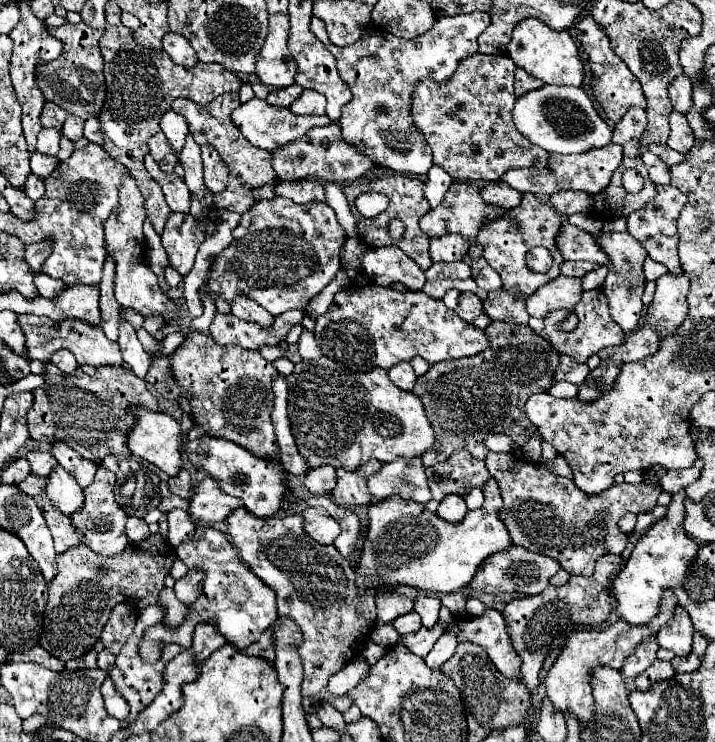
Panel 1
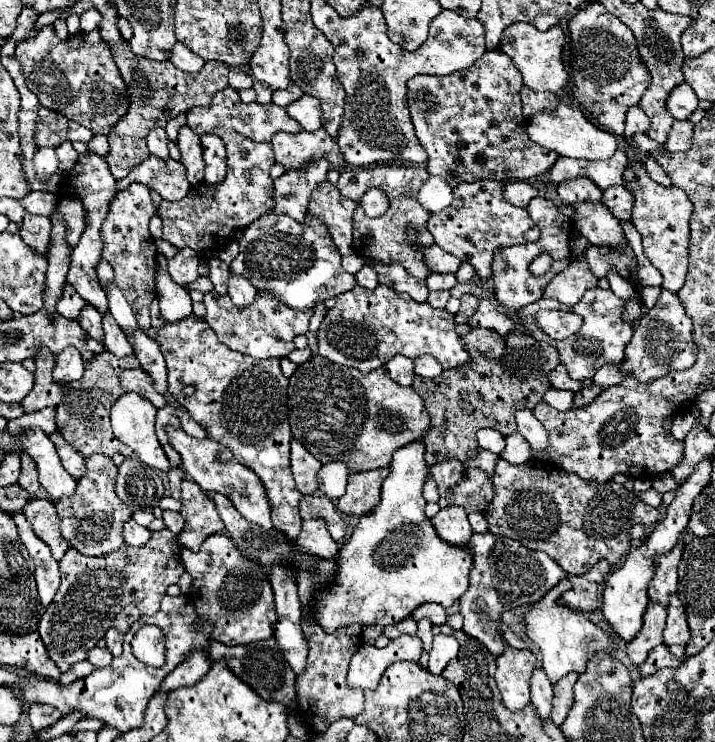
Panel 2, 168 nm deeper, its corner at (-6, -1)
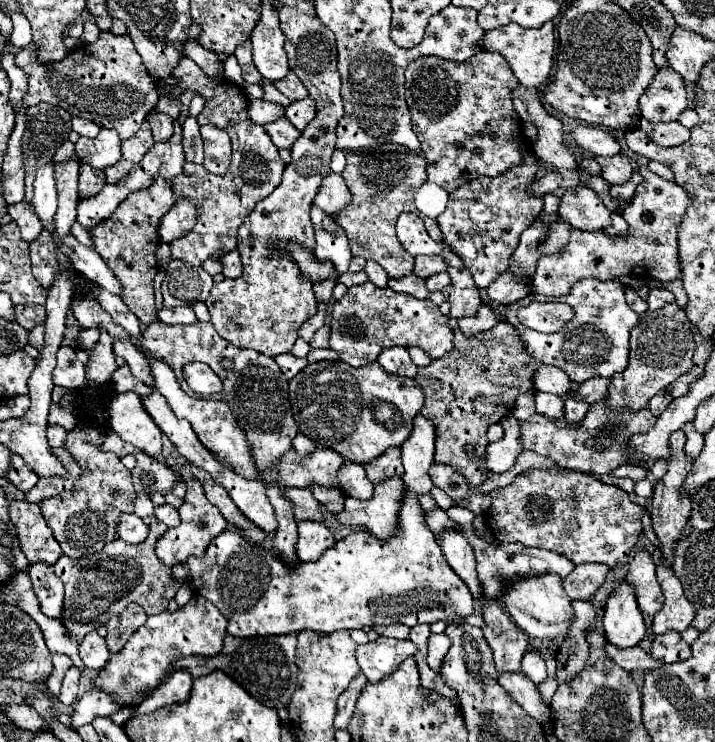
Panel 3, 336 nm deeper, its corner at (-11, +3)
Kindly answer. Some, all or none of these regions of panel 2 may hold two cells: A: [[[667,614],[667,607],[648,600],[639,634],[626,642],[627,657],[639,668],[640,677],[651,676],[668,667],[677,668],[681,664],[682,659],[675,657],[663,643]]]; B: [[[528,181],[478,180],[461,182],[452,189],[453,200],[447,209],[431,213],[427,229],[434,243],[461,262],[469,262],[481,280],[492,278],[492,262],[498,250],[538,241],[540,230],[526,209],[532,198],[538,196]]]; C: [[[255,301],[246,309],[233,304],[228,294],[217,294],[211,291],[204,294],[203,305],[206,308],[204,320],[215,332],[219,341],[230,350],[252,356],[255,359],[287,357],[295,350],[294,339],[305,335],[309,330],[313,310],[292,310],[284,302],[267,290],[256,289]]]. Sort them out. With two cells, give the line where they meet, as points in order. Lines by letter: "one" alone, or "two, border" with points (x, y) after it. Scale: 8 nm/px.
A: two, border (663, 644), (657, 645), (637, 666)
B: two, border (505, 182), (503, 196), (512, 204), (525, 208)
C: one

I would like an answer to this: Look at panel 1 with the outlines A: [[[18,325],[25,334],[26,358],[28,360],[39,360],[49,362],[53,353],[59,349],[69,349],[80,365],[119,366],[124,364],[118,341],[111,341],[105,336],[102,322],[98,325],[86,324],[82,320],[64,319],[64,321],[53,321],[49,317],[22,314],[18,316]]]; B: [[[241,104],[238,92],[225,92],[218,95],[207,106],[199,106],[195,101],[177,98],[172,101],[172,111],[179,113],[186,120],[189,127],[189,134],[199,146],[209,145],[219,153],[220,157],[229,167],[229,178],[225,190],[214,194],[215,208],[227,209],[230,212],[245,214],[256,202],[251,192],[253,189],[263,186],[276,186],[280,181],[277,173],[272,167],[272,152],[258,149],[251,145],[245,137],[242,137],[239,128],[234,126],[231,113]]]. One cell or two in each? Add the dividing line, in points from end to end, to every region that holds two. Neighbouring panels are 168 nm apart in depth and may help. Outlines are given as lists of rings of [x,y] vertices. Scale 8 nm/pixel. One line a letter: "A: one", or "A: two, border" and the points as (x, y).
A: one
B: one

